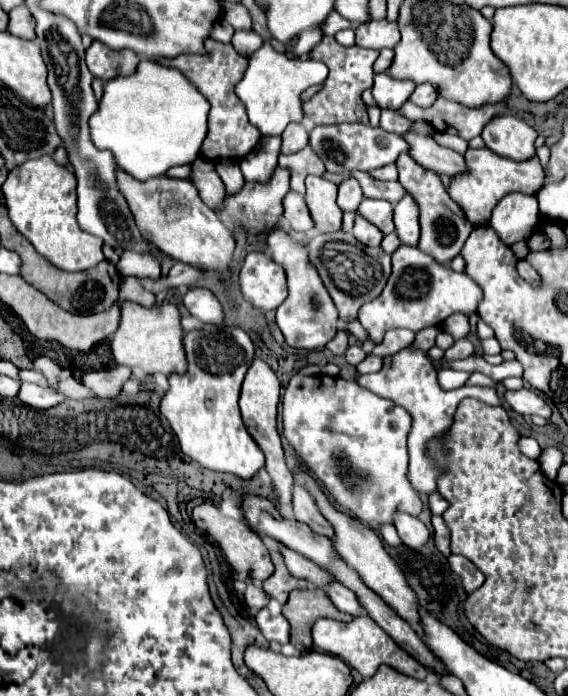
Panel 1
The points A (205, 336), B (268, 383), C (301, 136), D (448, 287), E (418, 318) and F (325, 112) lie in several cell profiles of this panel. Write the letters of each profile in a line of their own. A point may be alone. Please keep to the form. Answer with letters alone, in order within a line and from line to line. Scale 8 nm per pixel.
A
B
C
D E
F

